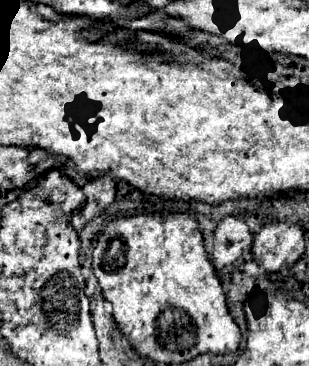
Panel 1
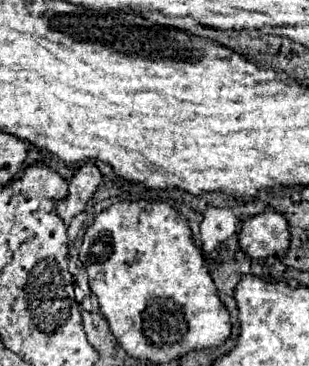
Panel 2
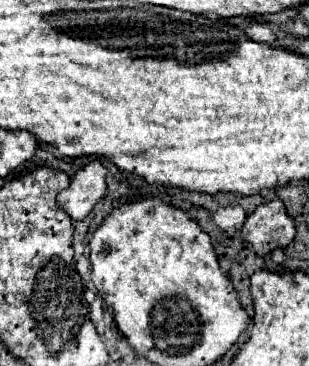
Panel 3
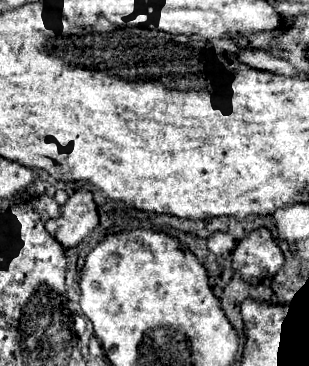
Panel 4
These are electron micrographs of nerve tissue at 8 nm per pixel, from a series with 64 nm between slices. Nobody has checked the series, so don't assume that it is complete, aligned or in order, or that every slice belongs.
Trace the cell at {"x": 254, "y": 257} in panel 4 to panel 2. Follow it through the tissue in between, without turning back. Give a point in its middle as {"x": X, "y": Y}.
{"x": 266, "y": 234}

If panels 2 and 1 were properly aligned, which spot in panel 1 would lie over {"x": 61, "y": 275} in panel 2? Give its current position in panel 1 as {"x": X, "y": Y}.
{"x": 75, "y": 286}

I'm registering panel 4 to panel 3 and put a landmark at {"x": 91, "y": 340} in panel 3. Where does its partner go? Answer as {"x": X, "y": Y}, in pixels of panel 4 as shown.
{"x": 79, "y": 364}

